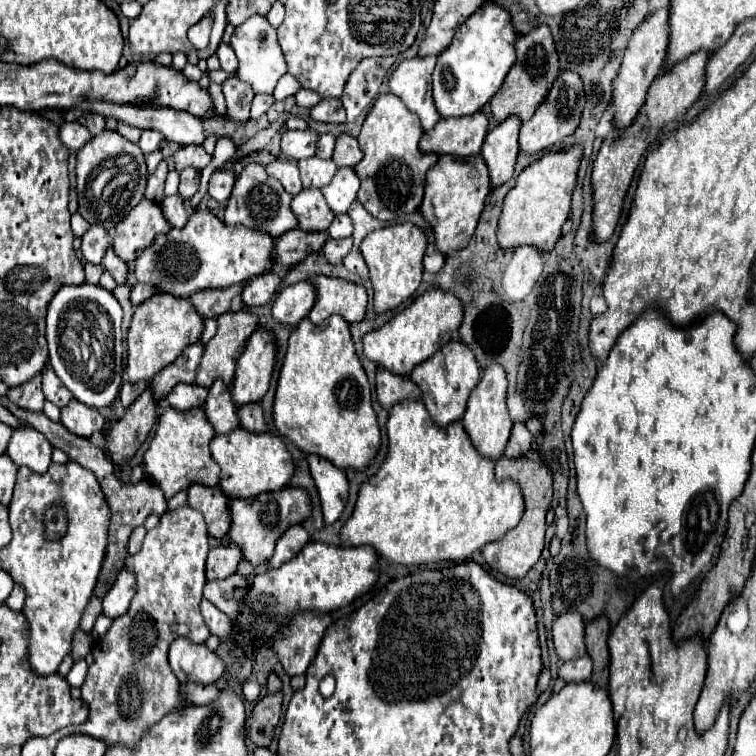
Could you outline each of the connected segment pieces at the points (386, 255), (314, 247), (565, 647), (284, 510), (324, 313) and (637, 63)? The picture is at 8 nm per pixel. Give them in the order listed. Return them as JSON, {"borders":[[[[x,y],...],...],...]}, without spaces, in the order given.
{"borders":[[[[411,222],[385,226],[381,230],[371,232],[361,242],[361,254],[369,266],[371,282],[373,282],[373,308],[377,314],[385,314],[387,310],[403,304],[421,284],[421,260],[427,248],[427,236]]],[[[299,228],[289,230],[287,234],[279,236],[275,240],[275,254],[273,254],[273,266],[295,266],[301,260],[307,258],[311,252],[319,252],[325,244],[327,234],[307,234]]],[[[561,614],[553,624],[553,646],[559,660],[569,662],[585,654],[585,624],[581,614]]],[[[287,486],[277,492],[259,494],[259,498],[231,500],[231,504],[229,504],[231,526],[229,526],[227,538],[229,538],[229,544],[235,544],[241,548],[243,560],[247,560],[255,566],[263,566],[271,560],[271,554],[273,554],[275,544],[281,538],[281,534],[287,528],[301,524],[309,516],[311,516],[311,500],[303,488]]],[[[323,274],[311,276],[309,282],[315,286],[317,292],[317,302],[309,312],[309,320],[313,324],[321,324],[331,314],[339,314],[347,322],[363,320],[367,308],[367,292],[363,286]]],[[[661,8],[655,14],[651,14],[633,32],[629,46],[625,50],[625,58],[623,58],[619,76],[615,76],[615,80],[613,80],[613,98],[611,98],[613,128],[625,128],[637,116],[639,108],[645,102],[645,94],[647,94],[651,82],[657,78],[659,68],[663,66],[665,50],[667,50],[667,8]]]]}

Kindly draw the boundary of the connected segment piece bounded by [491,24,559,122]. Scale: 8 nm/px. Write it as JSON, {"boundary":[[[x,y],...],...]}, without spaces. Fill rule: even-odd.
{"boundary":[[[545,24],[533,28],[527,34],[521,34],[515,46],[517,46],[517,60],[509,70],[503,86],[491,98],[491,112],[497,122],[503,122],[509,116],[519,116],[523,122],[527,122],[535,114],[543,98],[549,94],[555,78],[559,76],[559,58],[555,42],[551,38],[551,30],[547,30]]]}

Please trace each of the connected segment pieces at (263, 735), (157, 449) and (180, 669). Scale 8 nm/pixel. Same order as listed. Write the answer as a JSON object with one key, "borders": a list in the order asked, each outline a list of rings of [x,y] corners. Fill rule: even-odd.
{"borders":[[[[267,694],[261,698],[251,716],[245,722],[245,736],[255,744],[255,746],[269,746],[277,728],[277,722],[281,718],[281,704],[283,696],[279,694]]],[[[167,408],[159,422],[155,436],[143,454],[143,470],[149,482],[159,482],[159,490],[169,500],[177,492],[187,490],[191,484],[203,486],[217,486],[219,482],[219,466],[211,460],[209,442],[215,436],[213,426],[207,422],[203,408],[195,408],[189,412],[177,412]]],[[[177,638],[171,644],[169,664],[179,682],[195,682],[203,686],[215,684],[225,672],[225,664],[215,652],[205,644],[195,644],[187,638]],[[173,656],[179,656],[179,662],[173,660]]]]}

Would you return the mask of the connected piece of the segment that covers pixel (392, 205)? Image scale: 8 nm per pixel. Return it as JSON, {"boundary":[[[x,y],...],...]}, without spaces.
{"boundary":[[[381,94],[367,114],[359,146],[363,150],[363,160],[355,166],[355,174],[361,180],[357,194],[359,204],[377,220],[399,222],[403,216],[413,214],[423,198],[425,174],[437,162],[435,154],[423,154],[417,148],[423,130],[419,118],[405,110],[403,102],[393,94]]]}

